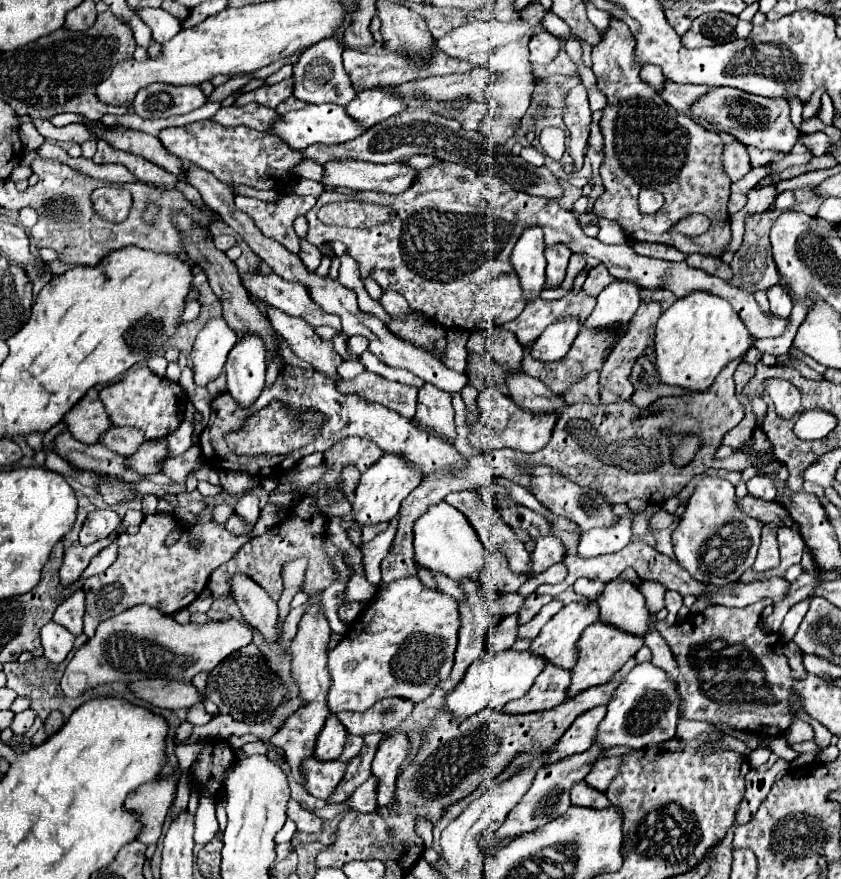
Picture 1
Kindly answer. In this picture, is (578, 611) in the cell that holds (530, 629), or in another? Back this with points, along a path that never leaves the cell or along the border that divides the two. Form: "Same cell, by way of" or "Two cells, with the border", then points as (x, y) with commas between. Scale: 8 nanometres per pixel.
Two cells, with the border (533, 639), (538, 636), (542, 626), (552, 616), (560, 612), (564, 606)

